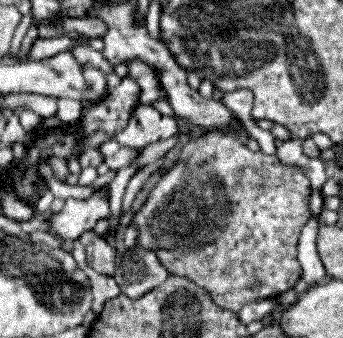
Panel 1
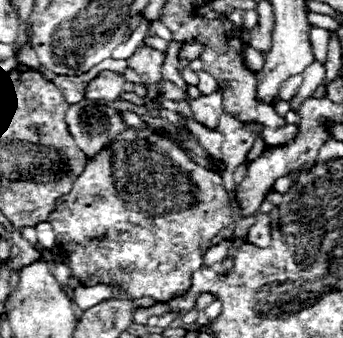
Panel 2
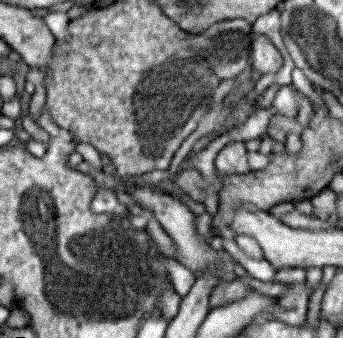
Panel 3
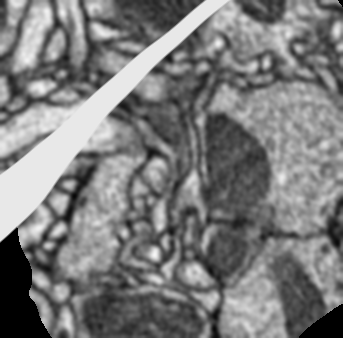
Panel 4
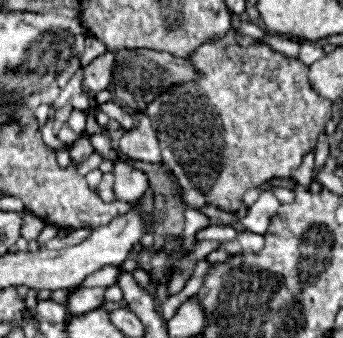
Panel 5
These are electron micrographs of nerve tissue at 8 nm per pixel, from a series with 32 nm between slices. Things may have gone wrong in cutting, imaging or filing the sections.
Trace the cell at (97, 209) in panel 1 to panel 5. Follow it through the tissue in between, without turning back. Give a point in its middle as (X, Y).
(76, 119)

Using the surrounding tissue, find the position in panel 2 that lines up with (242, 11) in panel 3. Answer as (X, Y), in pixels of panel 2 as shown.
(59, 115)

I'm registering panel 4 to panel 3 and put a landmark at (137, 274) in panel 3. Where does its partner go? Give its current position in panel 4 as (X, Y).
(136, 7)

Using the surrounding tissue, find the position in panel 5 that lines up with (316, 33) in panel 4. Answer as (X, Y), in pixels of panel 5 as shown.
(340, 186)

